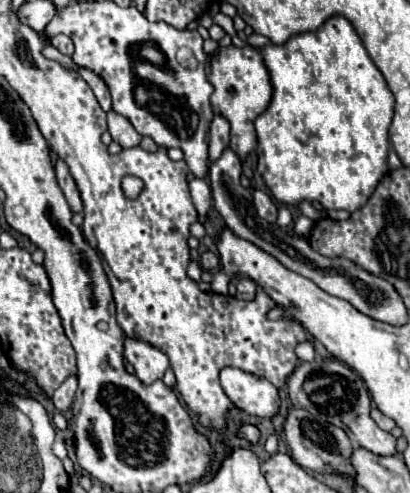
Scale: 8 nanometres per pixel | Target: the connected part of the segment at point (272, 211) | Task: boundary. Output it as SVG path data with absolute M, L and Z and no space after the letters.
M256 190L256 192L254 192L254 206L256 206L258 214L260 214L264 220L276 222L276 218L278 218L278 206L274 204L274 200L272 200L266 192L262 192L262 190Z

